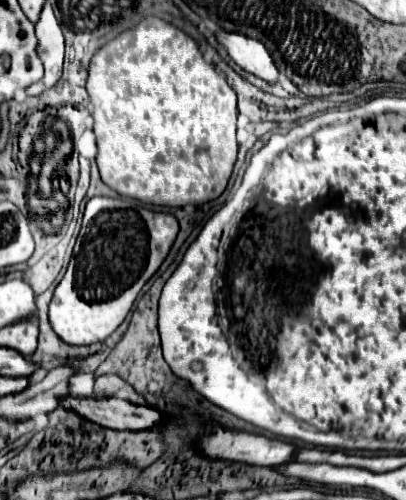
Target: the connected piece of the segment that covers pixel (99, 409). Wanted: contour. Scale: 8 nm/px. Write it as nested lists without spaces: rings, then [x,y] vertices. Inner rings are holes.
[[[68,395],[60,399],[60,405],[66,411],[74,411],[80,417],[108,429],[150,429],[160,423],[160,413],[146,405],[132,405],[118,397],[74,397]]]

